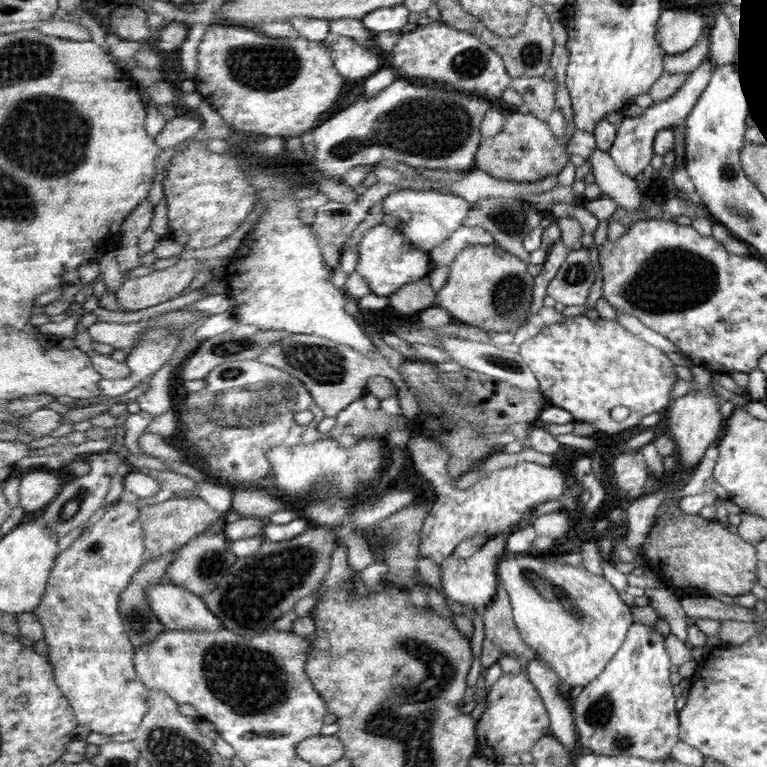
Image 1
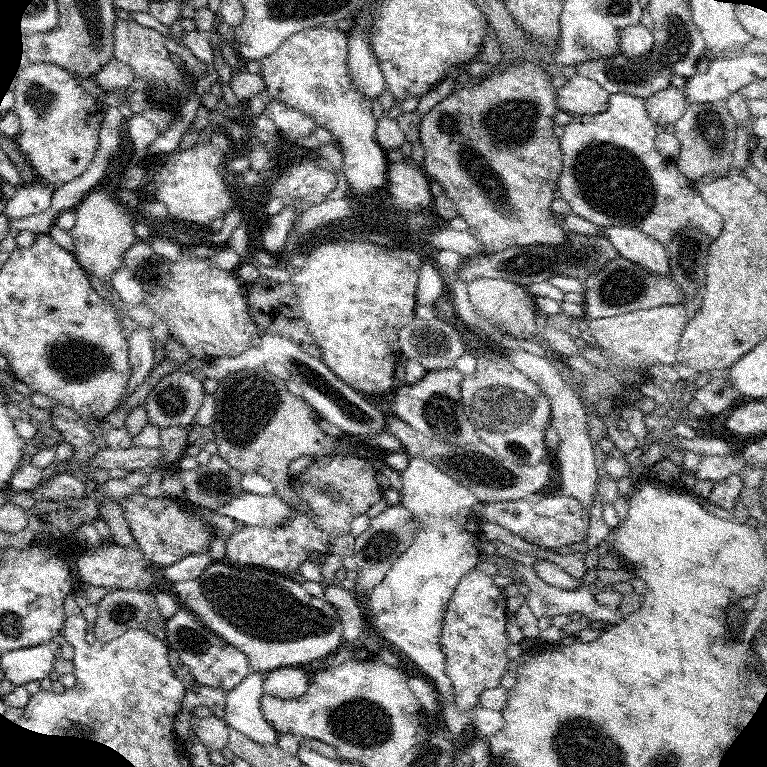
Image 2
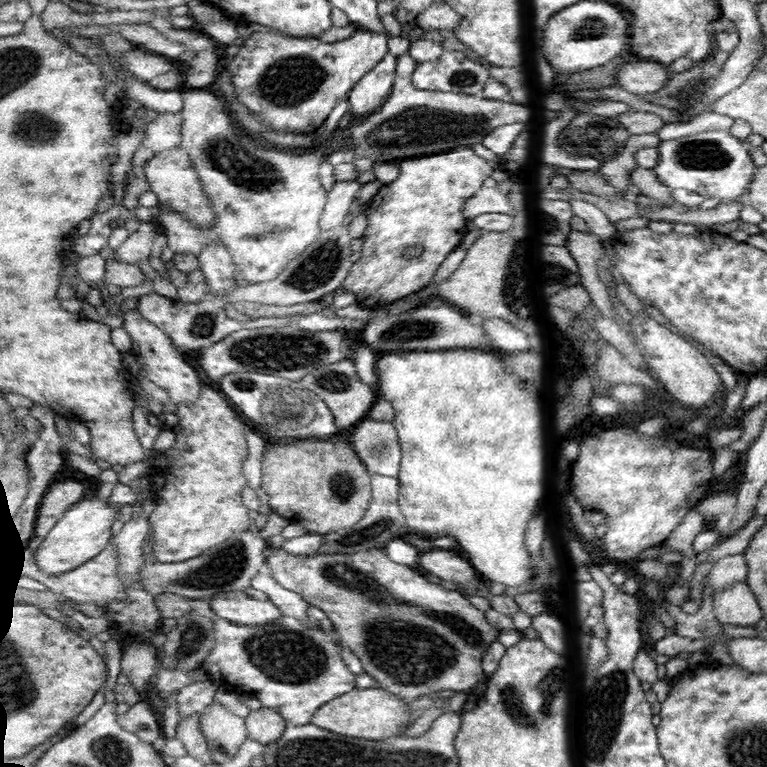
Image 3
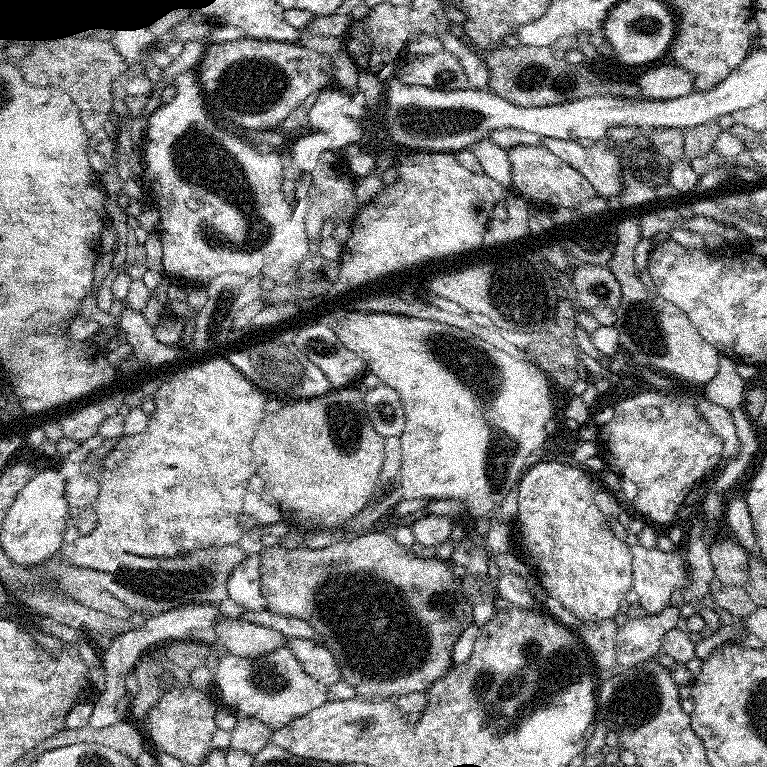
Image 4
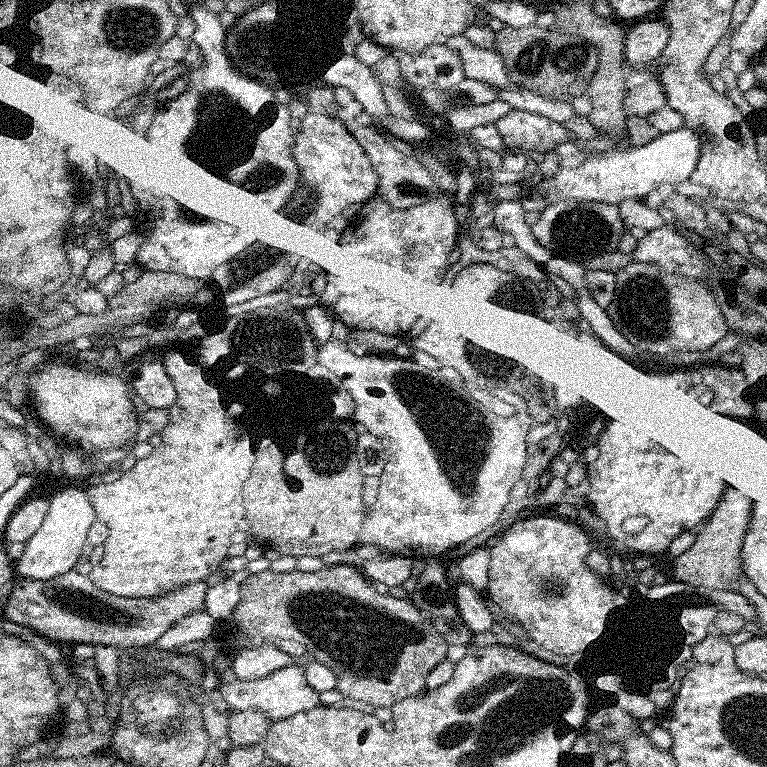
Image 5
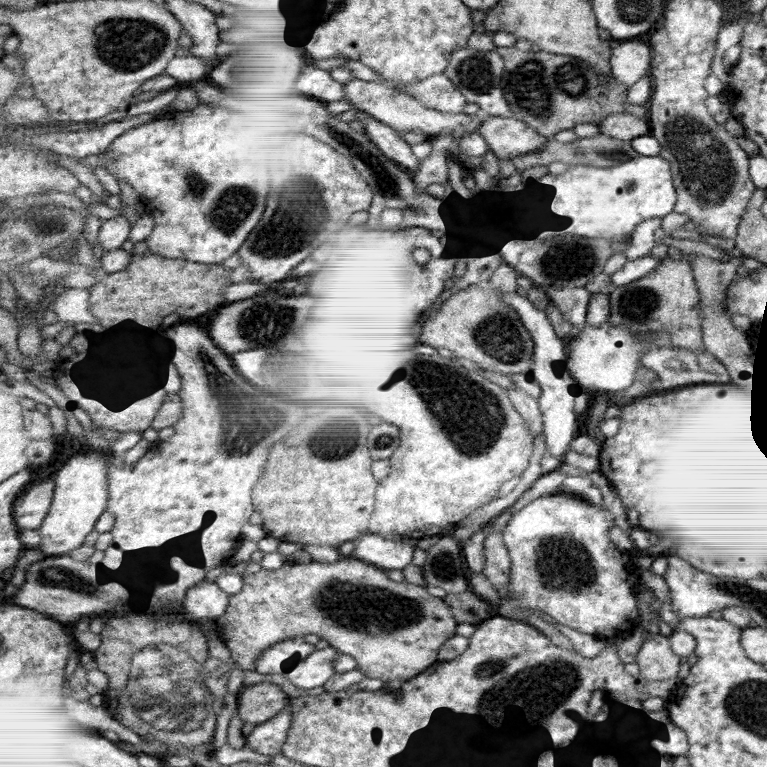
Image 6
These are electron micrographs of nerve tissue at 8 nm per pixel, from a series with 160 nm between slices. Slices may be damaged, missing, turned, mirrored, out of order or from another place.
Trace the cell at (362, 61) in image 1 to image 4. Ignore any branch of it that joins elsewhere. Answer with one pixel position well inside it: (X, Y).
(335, 113)

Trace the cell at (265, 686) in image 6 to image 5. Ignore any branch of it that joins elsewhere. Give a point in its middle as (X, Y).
(252, 727)

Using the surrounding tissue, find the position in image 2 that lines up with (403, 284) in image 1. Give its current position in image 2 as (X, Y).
(343, 469)

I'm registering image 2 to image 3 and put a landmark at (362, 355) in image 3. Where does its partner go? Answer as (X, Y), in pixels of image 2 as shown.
(402, 424)

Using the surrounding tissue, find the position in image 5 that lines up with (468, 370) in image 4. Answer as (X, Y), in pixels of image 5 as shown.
(440, 422)

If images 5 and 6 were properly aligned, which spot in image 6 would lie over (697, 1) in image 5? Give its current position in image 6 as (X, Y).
(683, 27)

